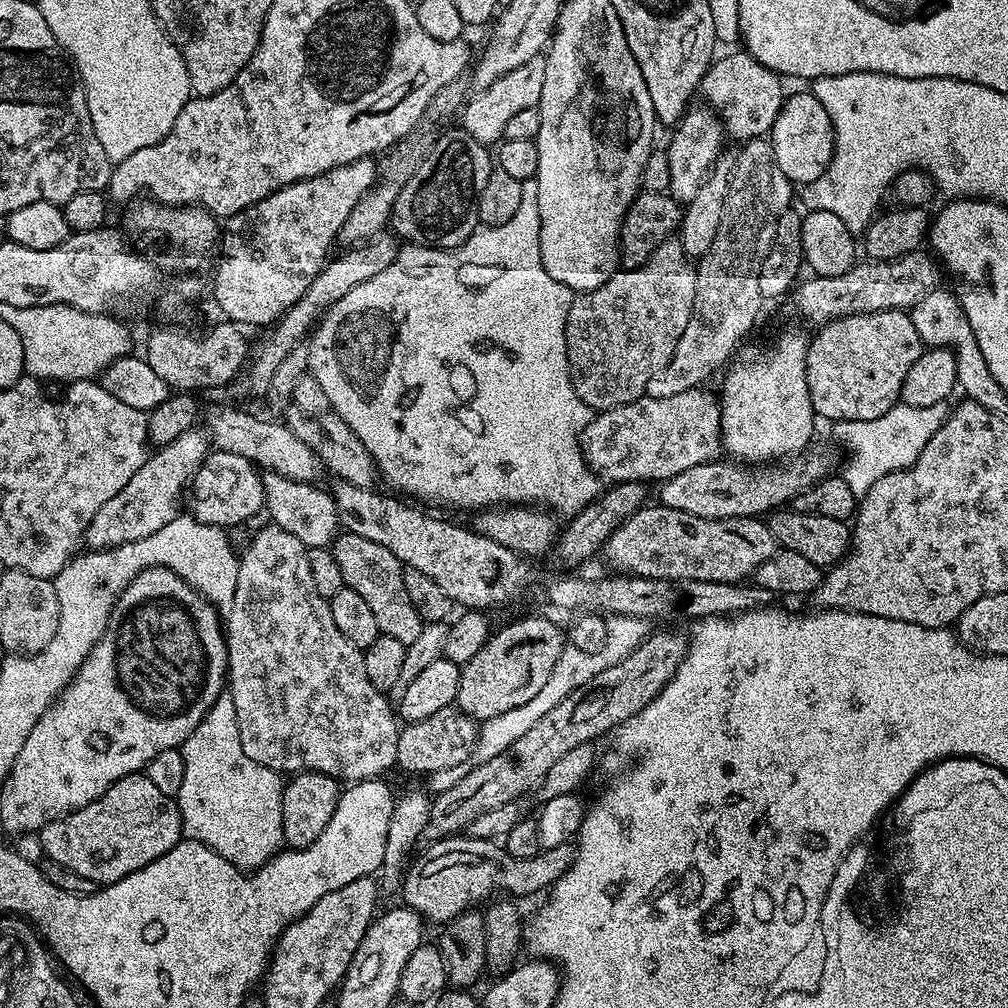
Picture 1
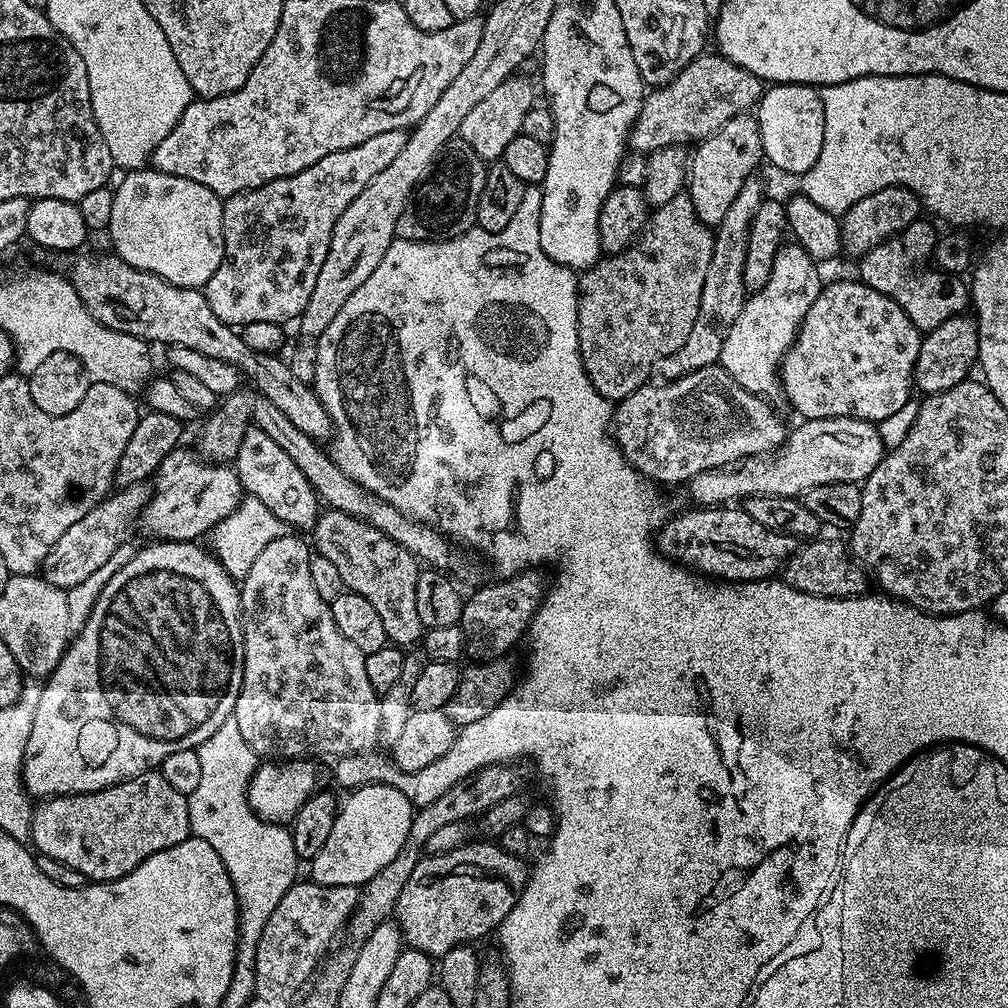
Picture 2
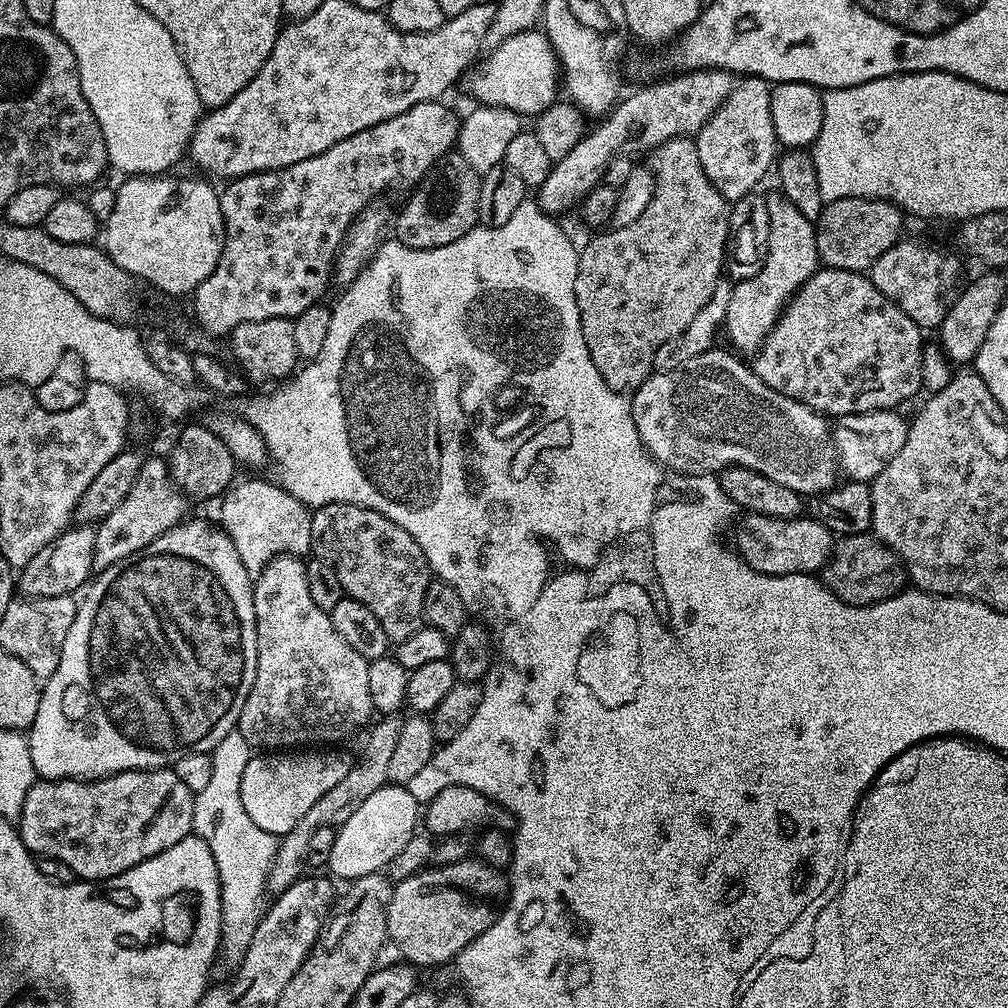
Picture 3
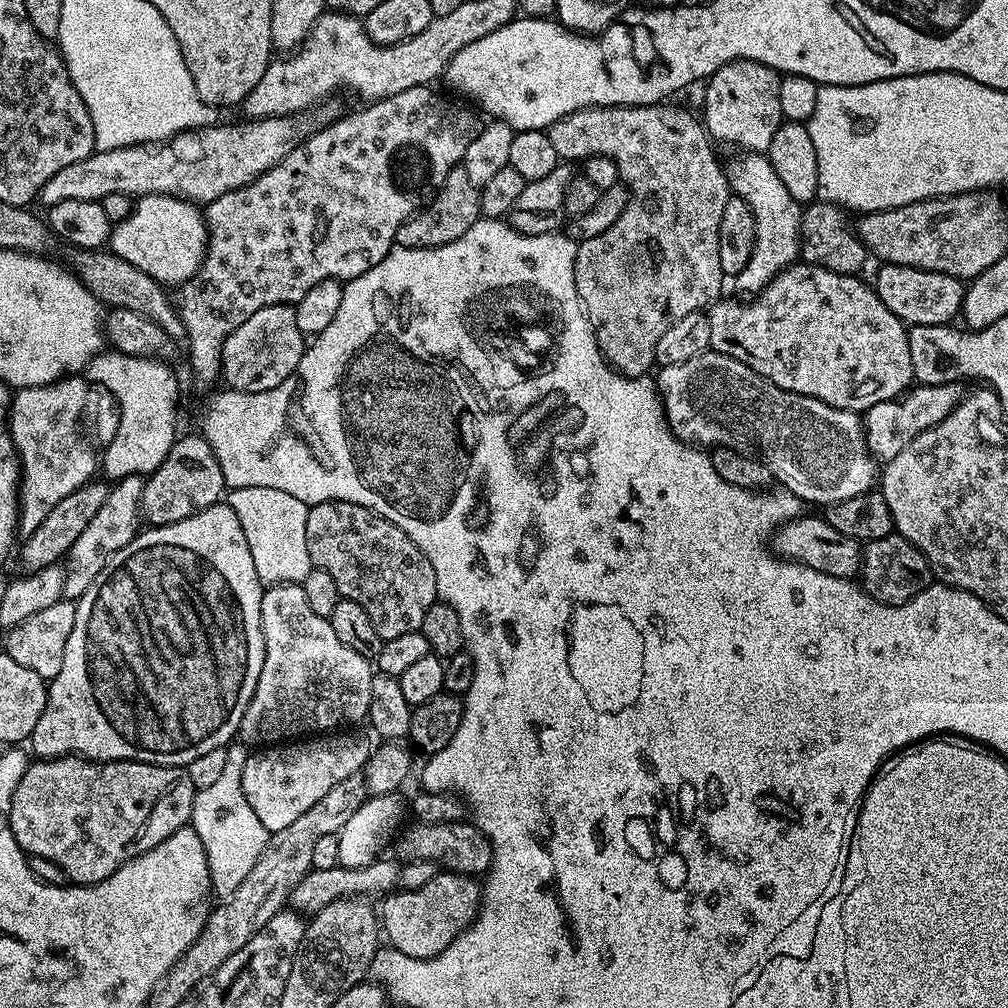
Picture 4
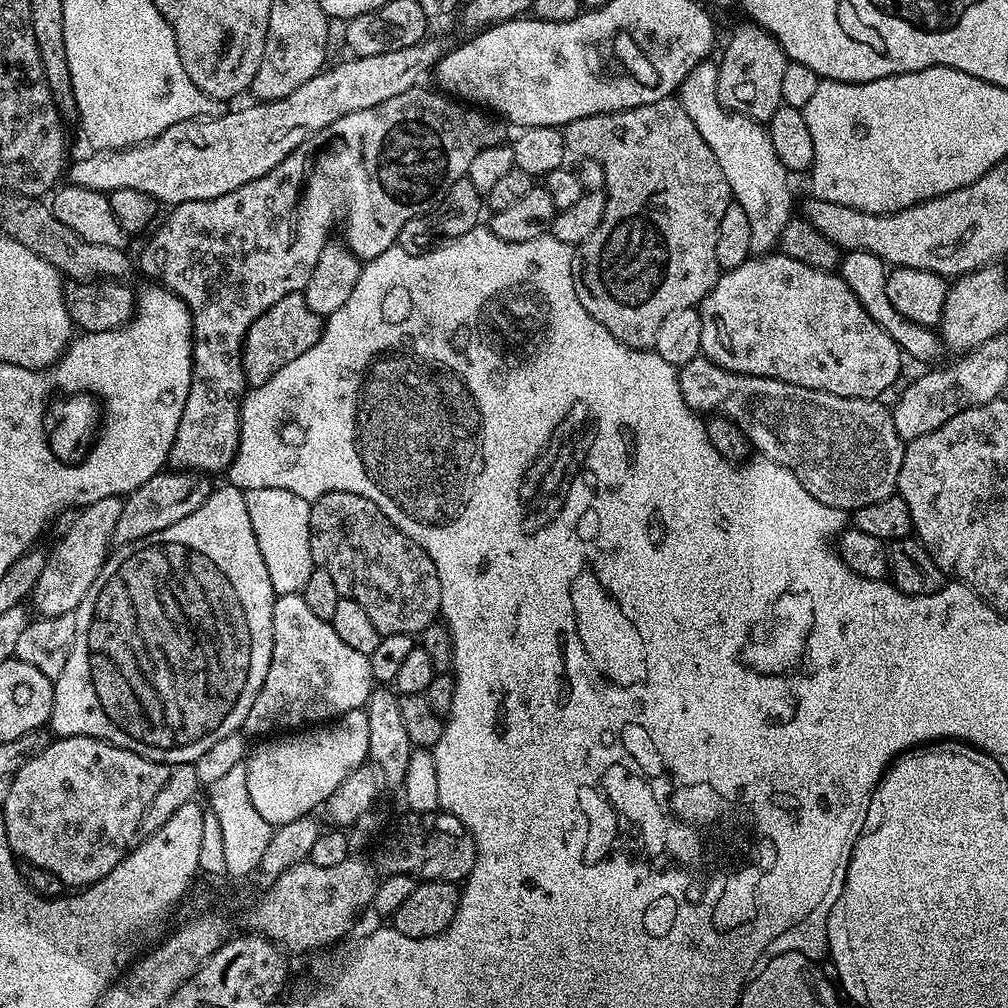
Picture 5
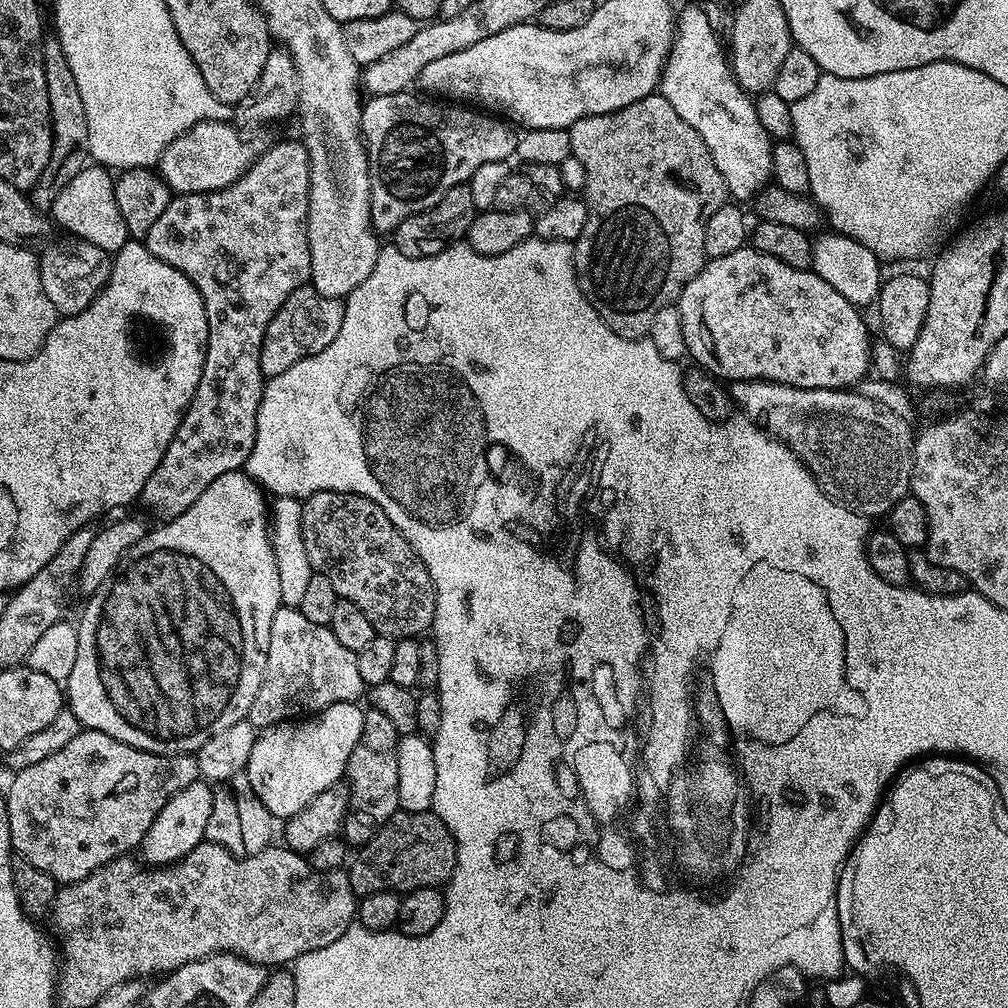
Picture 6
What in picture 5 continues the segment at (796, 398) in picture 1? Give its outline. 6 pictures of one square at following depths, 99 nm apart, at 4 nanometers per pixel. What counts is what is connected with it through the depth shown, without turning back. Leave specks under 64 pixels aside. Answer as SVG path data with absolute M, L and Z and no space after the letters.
M705 62L694 66L690 74L680 83L678 99L681 106L690 114L690 122L698 126L698 134L706 138L706 146L714 150L714 158L718 158L718 166L722 166L722 174L726 174L726 182L732 191L732 199L742 206L746 219L750 221L750 246L753 253L768 254L779 245L782 228L786 222L793 219L792 188L788 185L790 171L779 161L778 154L774 152L774 145L768 137L767 127L759 120L751 120L737 112L730 112L718 102L716 83L718 82L718 67L715 63Z

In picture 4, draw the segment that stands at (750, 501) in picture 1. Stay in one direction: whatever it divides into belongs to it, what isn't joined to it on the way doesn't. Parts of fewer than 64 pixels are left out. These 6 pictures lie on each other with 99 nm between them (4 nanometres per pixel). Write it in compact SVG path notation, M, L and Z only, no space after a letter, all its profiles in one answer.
M960 382L939 384L938 386L921 384L895 400L878 402L878 406L869 408L862 416L864 440L868 444L868 451L877 461L892 460L894 454L906 450L906 446L910 446L910 442L914 442L914 438L918 438L918 434L930 430L930 426L938 426L938 422L942 422L942 418L946 418L946 414L950 414L950 410L954 410L960 405L960 401L966 395L964 387L965 385Z

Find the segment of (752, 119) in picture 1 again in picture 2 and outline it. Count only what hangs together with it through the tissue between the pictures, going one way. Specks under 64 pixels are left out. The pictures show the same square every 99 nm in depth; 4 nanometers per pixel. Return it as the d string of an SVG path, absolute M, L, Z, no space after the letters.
M708 55L695 56L669 84L661 84L645 95L644 104L640 107L638 118L632 123L632 132L628 135L631 151L647 154L675 144L691 145L693 142L705 140L706 137L722 130L726 122L751 113L755 109L762 95L762 81L754 74L750 74L750 70L742 70L742 66L730 62L724 56Z

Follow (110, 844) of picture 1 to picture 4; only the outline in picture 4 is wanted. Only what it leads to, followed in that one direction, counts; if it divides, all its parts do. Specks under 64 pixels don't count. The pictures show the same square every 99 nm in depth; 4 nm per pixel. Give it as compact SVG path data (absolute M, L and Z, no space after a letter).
M58 756L55 760L40 758L29 763L26 774L22 774L22 782L18 782L18 790L14 790L14 798L10 802L6 815L10 830L25 854L54 862L64 871L65 877L73 885L97 884L110 878L110 874L114 874L114 870L118 870L126 862L146 854L146 850L154 850L154 846L158 846L158 842L166 842L166 838L170 838L170 834L174 834L174 830L185 827L192 819L192 807L197 791L194 782L190 782L187 767L184 766L147 764L137 760L85 760L83 756Z

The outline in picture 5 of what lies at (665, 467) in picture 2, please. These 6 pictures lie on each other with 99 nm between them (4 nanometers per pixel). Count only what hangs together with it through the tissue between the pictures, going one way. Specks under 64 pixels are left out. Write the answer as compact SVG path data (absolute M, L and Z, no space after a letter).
M697 358L678 372L682 398L697 414L723 414L744 431L749 445L765 460L786 466L826 506L855 510L897 495L898 474L902 470L905 440L894 426L891 407L879 399L859 400L853 396L835 396L829 392L771 380L765 376L747 376L731 372L714 362Z

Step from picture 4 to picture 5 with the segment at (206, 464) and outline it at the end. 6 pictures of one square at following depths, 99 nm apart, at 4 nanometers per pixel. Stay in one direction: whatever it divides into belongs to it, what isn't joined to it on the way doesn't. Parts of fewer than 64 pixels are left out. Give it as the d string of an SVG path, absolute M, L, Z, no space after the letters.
M161 470L150 482L142 482L133 492L123 497L122 515L118 518L118 526L112 535L113 545L138 542L158 530L166 530L166 526L174 526L174 522L182 522L186 514L194 514L202 502L212 493L214 484L202 472L187 470Z

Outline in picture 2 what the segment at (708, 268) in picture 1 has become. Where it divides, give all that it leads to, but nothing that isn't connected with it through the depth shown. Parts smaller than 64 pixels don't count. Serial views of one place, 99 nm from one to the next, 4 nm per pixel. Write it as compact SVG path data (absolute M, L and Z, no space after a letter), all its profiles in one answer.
M753 178L744 183L738 198L734 198L730 210L726 210L726 218L722 218L722 222L715 225L714 254L710 254L710 270L706 270L706 286L702 286L698 318L694 318L694 327L690 329L686 342L682 342L682 346L678 346L674 354L663 356L657 362L654 372L661 381L677 380L694 370L702 370L706 366L716 364L722 354L722 342L726 342L726 334L730 334L730 326L734 326L734 318L742 314L742 306L746 299L742 266L746 262L750 222L758 210L760 201L766 196L758 180Z

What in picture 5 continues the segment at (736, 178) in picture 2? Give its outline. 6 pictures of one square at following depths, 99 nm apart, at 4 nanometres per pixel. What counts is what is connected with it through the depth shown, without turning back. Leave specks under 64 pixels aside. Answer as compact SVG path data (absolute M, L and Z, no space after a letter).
M744 22L733 34L718 59L718 102L730 112L751 120L767 122L782 105L782 74L786 74L788 55L782 46L759 24Z

